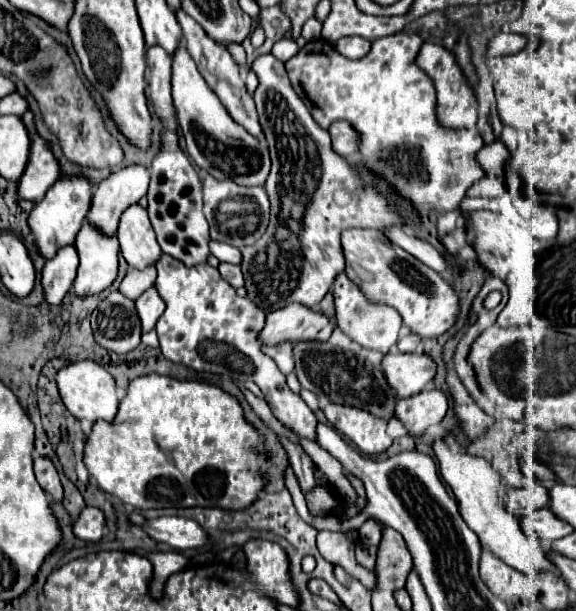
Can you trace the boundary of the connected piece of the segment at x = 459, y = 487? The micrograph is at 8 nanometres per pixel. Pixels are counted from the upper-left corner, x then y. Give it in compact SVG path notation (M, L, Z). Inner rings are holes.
M444 439L434 443L434 451L436 451L438 463L440 463L440 473L442 473L444 481L452 487L458 507L460 507L460 513L462 513L466 525L480 537L480 543L486 549L490 549L492 553L496 553L504 563L508 563L510 567L514 567L522 573L532 575L532 573L540 573L544 569L554 571L554 565L548 561L540 543L530 541L524 535L520 521L502 509L500 493L504 491L504 485L500 483L498 473L492 471L490 465L480 457L470 457L468 453L452 453Z

